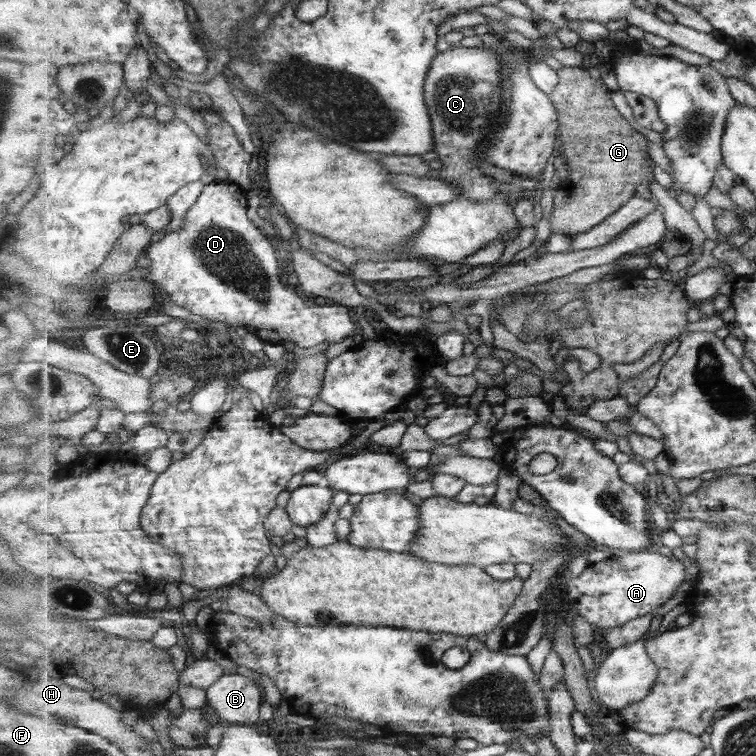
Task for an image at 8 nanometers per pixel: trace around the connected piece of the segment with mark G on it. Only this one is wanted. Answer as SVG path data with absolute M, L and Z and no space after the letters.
M563 66L558 70L559 84L555 91L551 92L558 110L561 134L560 152L570 165L571 174L562 182L562 187L567 189L567 198L555 198L555 207L552 208L549 217L551 231L568 236L569 234L581 234L599 224L603 224L611 215L622 209L633 196L637 195L638 184L651 184L655 170L649 160L649 140L633 128L629 120L623 118L623 114L615 108L611 94L613 91L607 88L605 82L591 70L580 67Z

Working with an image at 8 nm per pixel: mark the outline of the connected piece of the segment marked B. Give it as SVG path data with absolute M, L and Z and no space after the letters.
M224 674L207 690L208 704L223 721L261 727L261 685L241 674Z

